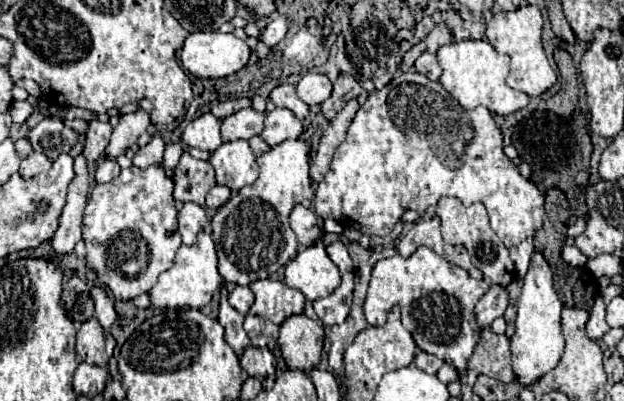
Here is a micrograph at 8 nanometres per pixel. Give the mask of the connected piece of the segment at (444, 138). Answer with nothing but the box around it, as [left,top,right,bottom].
[314,70,544,248]

